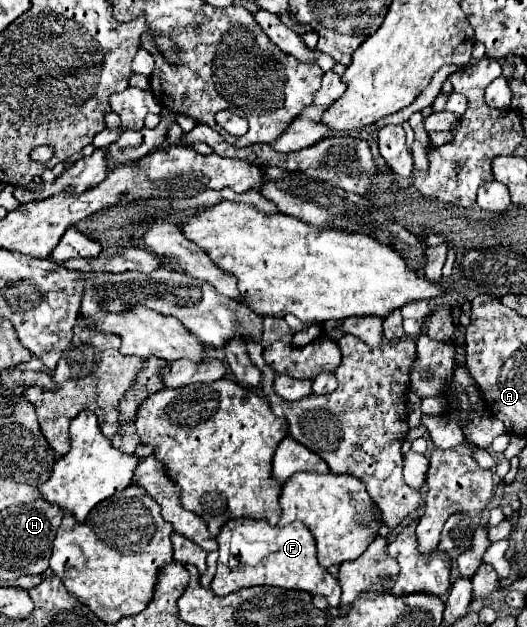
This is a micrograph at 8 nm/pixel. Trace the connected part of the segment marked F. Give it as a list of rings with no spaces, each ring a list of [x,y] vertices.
[[[235,518],[223,524],[217,534],[219,560],[217,574],[211,582],[215,596],[227,596],[249,586],[277,586],[289,590],[303,590],[325,596],[329,606],[337,608],[341,602],[339,582],[317,562],[315,538],[303,522],[291,522],[283,528],[271,526],[265,520]]]

